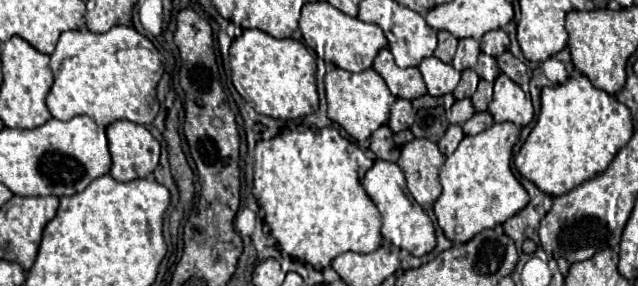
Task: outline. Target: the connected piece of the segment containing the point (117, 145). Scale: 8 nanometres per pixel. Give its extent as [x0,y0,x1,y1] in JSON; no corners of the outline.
[106,121,160,181]

